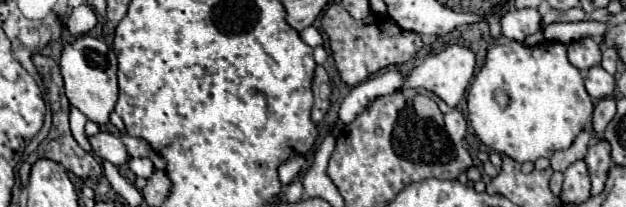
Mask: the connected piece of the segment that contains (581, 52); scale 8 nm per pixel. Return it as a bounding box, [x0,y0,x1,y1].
[568,38,602,72]

